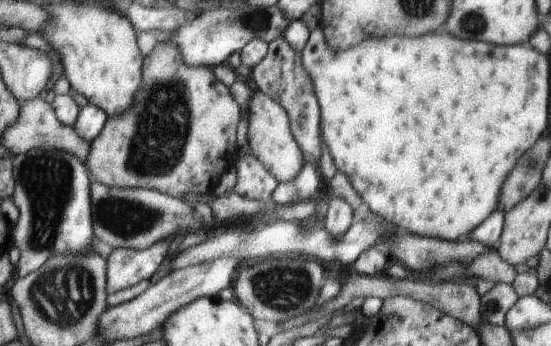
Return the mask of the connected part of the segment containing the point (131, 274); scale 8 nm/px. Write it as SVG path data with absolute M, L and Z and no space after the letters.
M173 235L166 241L154 243L151 248L135 251L126 247L113 249L107 258L107 281L105 287L108 296L149 280L168 257L168 242L176 238Z

